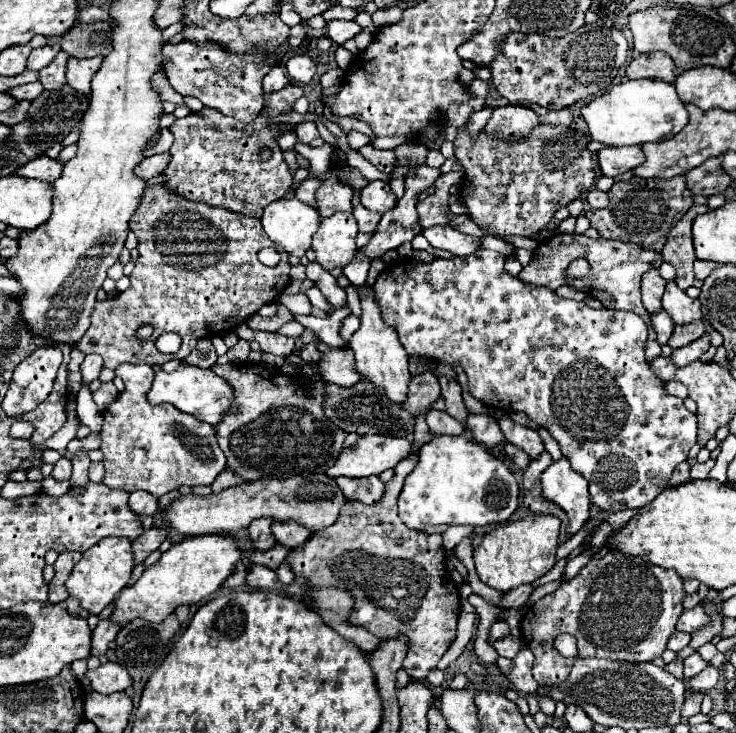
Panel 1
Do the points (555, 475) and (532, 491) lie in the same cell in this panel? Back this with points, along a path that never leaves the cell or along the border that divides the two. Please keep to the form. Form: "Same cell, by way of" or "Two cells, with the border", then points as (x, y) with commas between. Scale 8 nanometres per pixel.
Two cells, with the border (552, 461), (548, 469), (545, 469), (545, 472), (541, 475), (543, 495), (564, 510), (569, 522), (567, 531), (571, 535)

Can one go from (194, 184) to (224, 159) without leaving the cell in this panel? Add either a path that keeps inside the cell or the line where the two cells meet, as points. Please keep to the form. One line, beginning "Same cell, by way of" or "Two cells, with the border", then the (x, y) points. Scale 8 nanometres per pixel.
Same cell, by way of (209, 172)

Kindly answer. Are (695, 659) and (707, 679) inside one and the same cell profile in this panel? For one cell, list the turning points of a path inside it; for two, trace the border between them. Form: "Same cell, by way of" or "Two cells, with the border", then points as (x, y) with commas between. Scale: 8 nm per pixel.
Two cells, with the border (685, 679), (698, 675), (699, 673), (701, 673), (701, 671), (703, 671), (703, 669), (705, 669), (705, 667), (709, 663)

